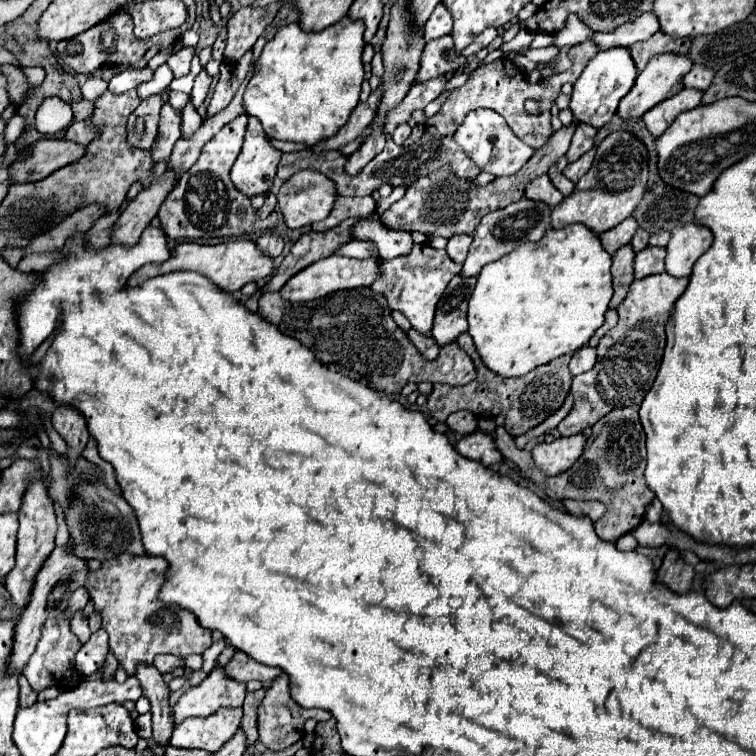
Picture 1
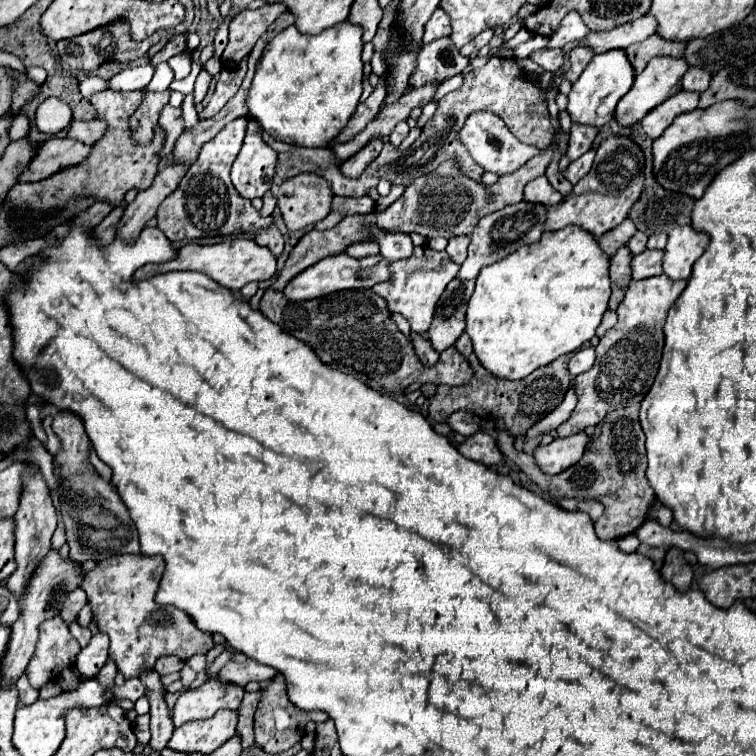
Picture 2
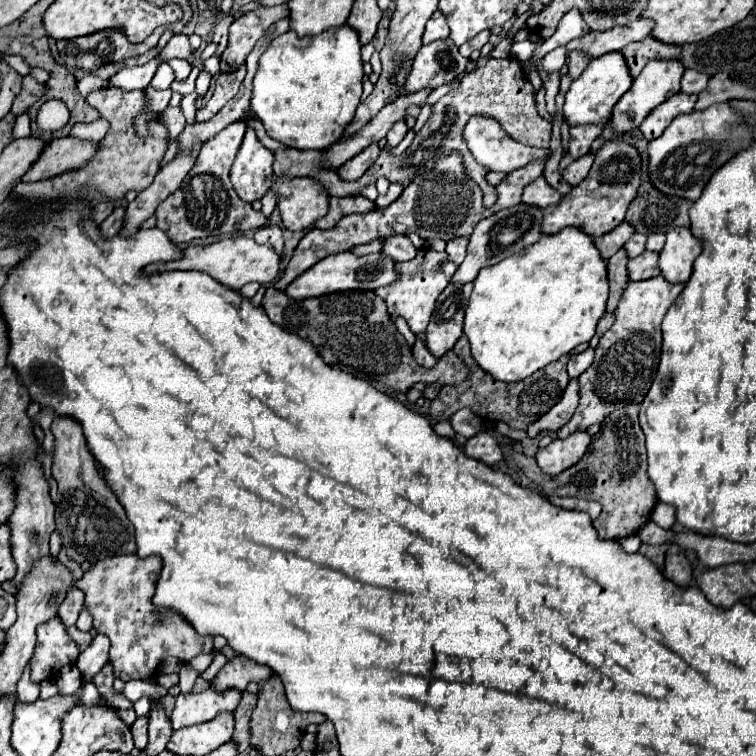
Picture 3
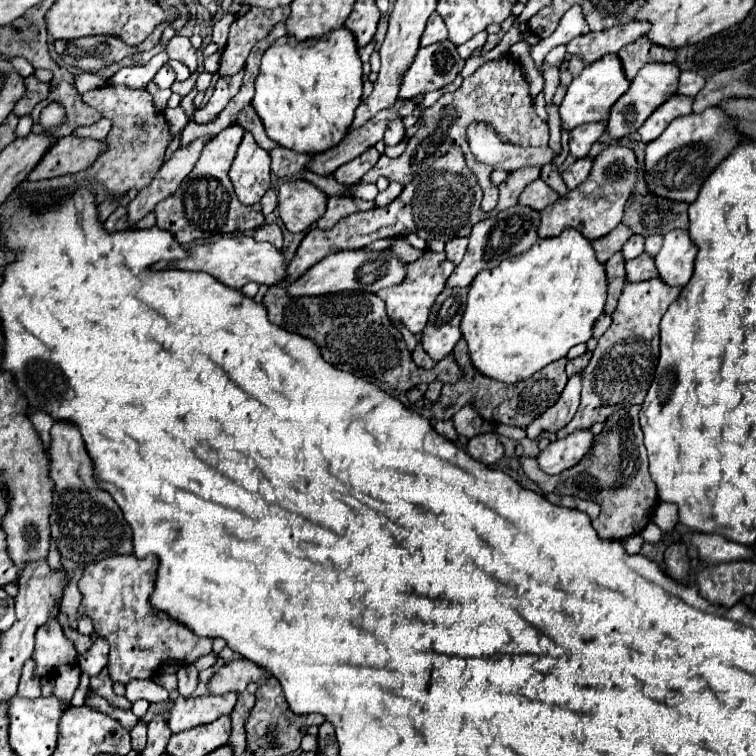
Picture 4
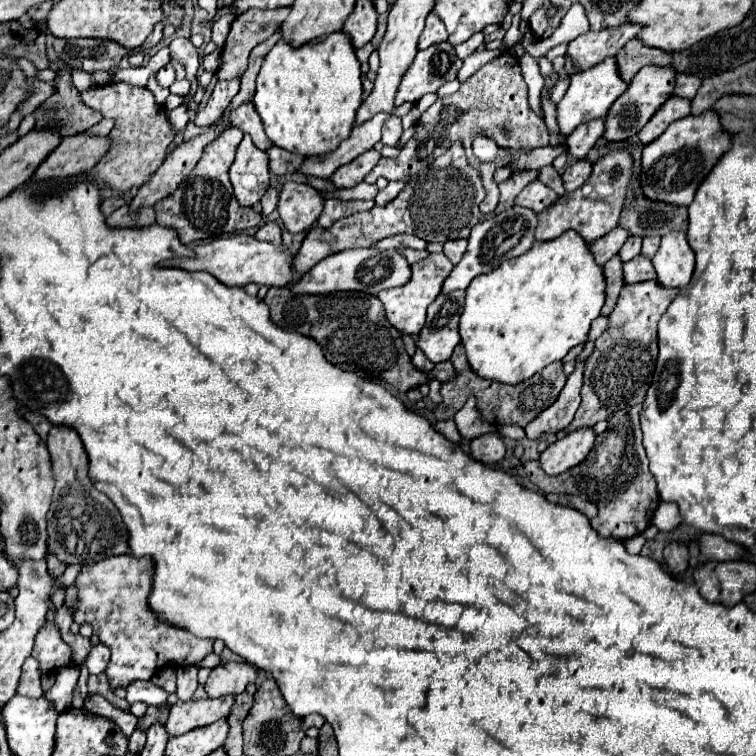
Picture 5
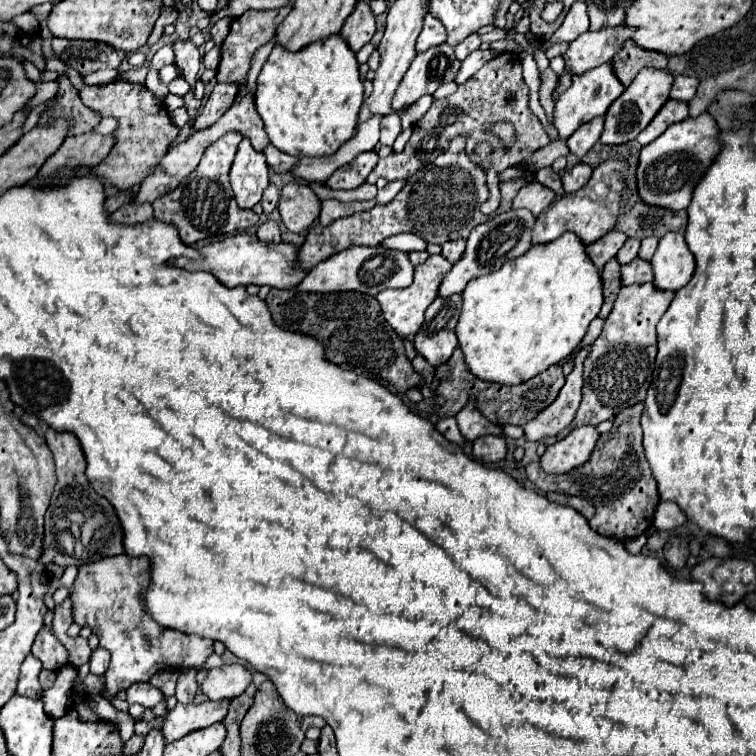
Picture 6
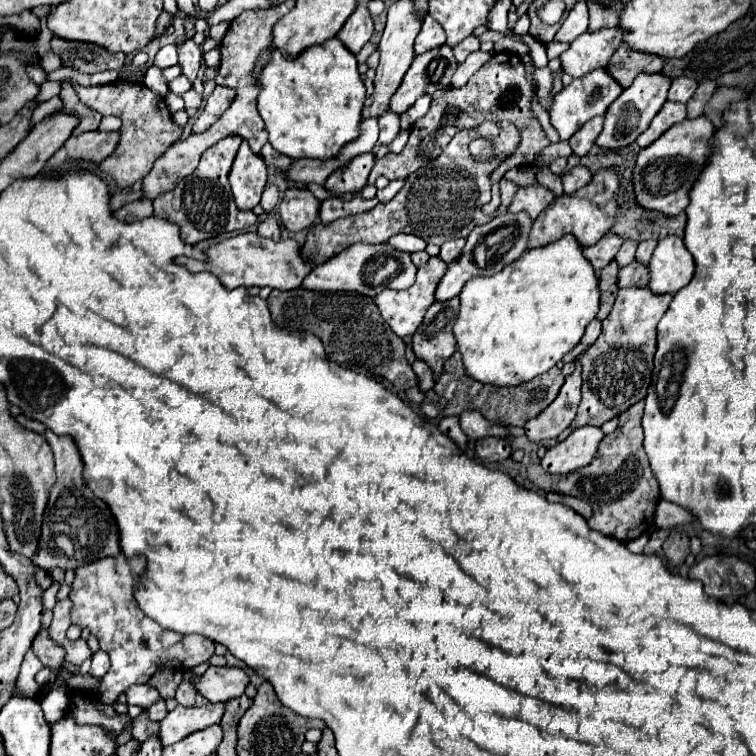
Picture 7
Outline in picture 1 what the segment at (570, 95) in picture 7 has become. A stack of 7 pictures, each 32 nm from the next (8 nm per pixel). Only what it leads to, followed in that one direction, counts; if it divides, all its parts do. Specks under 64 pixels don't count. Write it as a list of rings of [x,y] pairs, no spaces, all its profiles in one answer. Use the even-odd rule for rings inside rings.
[[[610,48],[608,52],[598,52],[588,62],[580,78],[574,82],[574,90],[568,106],[574,114],[574,120],[582,124],[590,124],[594,128],[602,128],[616,114],[618,102],[634,86],[636,76],[638,72],[636,72],[636,66],[632,64],[632,58],[628,56],[628,48]]]

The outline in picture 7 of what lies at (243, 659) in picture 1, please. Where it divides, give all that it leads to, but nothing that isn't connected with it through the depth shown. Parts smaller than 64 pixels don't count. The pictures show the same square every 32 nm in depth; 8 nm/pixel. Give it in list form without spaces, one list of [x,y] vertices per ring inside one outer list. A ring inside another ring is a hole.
[[[210,666],[200,680],[194,682],[194,688],[210,702],[226,702],[240,694],[244,694],[244,688],[248,686],[248,676],[240,668],[230,666]]]

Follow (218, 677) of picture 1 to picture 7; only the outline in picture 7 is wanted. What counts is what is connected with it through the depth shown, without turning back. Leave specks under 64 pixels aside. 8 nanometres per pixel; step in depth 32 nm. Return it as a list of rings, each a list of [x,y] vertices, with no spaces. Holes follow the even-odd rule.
[[[206,704],[206,706],[200,706],[200,708],[198,706],[192,706],[192,708],[176,706],[160,722],[158,738],[160,738],[162,746],[174,744],[174,742],[186,738],[188,734],[192,734],[196,730],[218,724],[222,714],[224,714],[224,704]]]

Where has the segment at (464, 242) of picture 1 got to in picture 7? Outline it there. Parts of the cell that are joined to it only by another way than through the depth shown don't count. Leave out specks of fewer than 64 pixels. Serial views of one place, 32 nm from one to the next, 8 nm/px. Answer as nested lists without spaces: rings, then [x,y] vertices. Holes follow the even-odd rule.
[[[454,238],[454,240],[448,240],[448,242],[444,242],[440,246],[440,254],[438,256],[444,262],[452,262],[452,260],[456,260],[460,256],[462,248],[464,248],[464,238]]]

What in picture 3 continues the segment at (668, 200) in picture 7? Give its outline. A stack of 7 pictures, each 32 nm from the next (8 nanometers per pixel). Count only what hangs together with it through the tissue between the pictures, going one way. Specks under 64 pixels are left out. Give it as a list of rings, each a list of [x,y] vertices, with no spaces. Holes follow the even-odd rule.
[[[726,102],[714,104],[704,112],[678,116],[660,138],[648,144],[648,178],[662,194],[696,200],[710,176],[736,152],[748,148],[750,142],[754,142],[750,128],[740,122],[740,114],[736,114]]]

